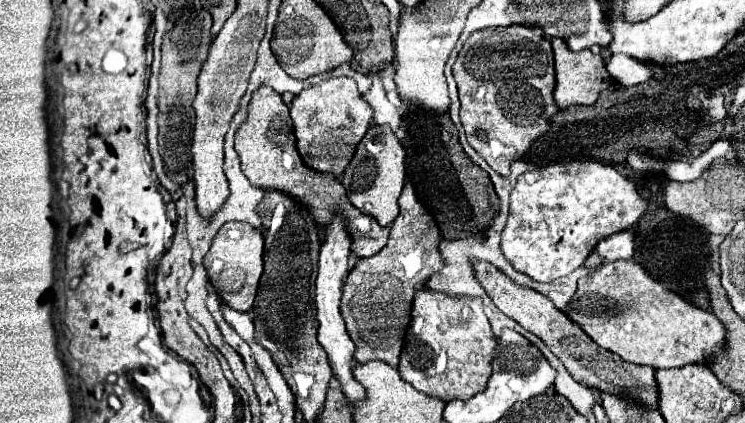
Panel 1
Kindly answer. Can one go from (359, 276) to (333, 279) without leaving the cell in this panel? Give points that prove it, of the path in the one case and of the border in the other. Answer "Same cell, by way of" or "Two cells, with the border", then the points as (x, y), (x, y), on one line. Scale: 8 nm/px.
Two cells, with the border (349, 272), (345, 279), (340, 308), (348, 334), (350, 334), (350, 338), (352, 338), (356, 345), (354, 357)

